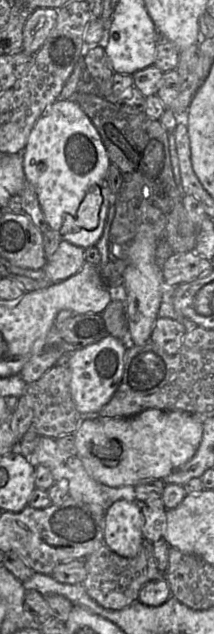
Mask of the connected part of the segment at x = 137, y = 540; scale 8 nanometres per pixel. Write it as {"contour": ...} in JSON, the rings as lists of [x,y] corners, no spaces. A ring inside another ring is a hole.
{"contour":[[[118,500],[108,507],[104,521],[104,544],[122,557],[135,557],[144,540],[140,504]]]}

